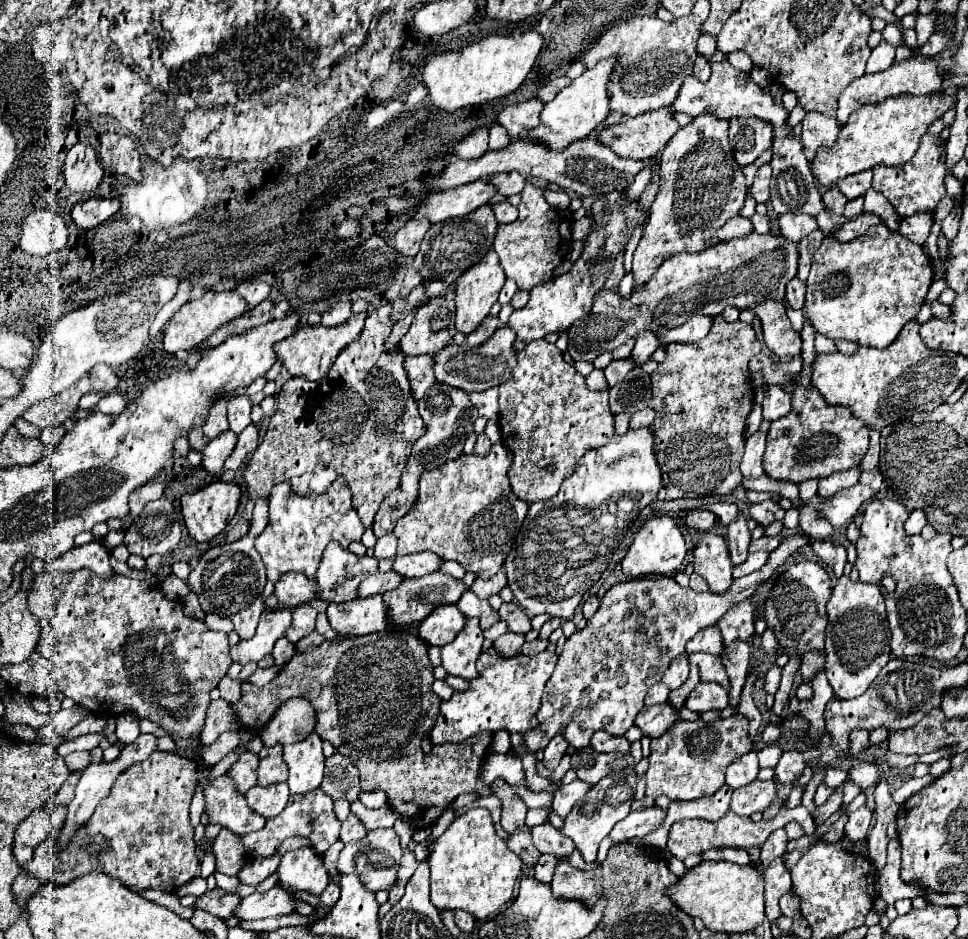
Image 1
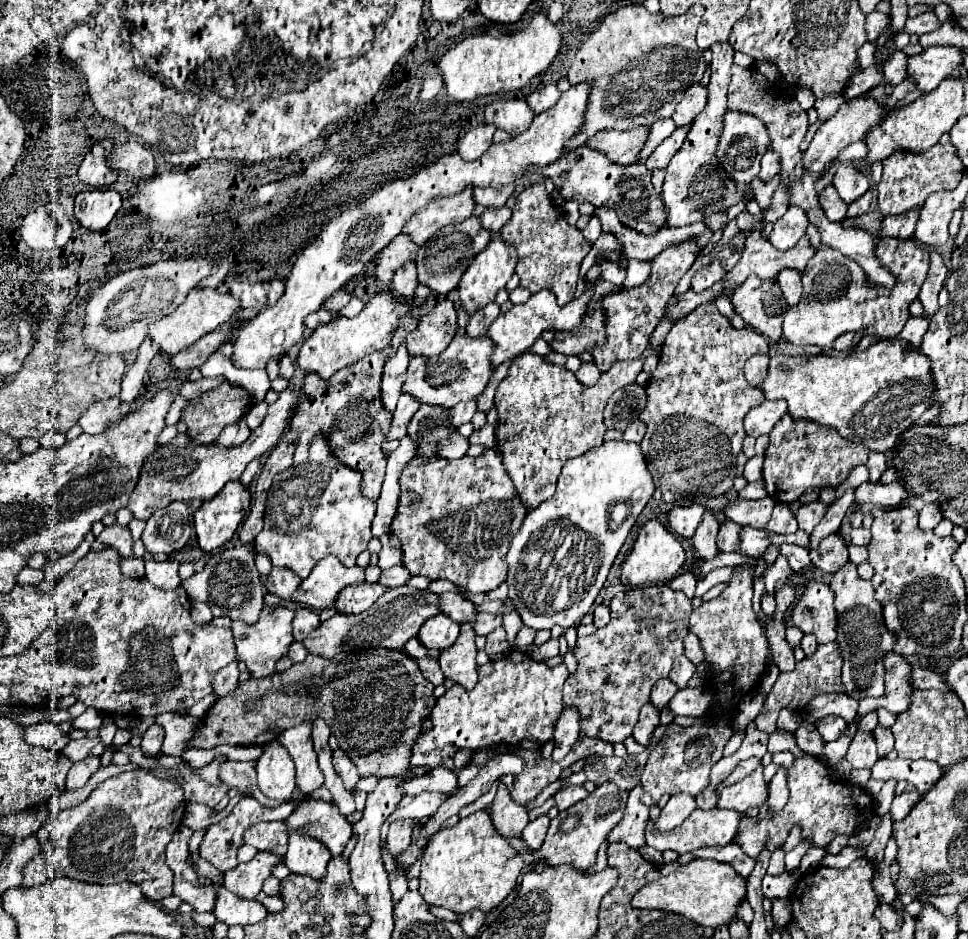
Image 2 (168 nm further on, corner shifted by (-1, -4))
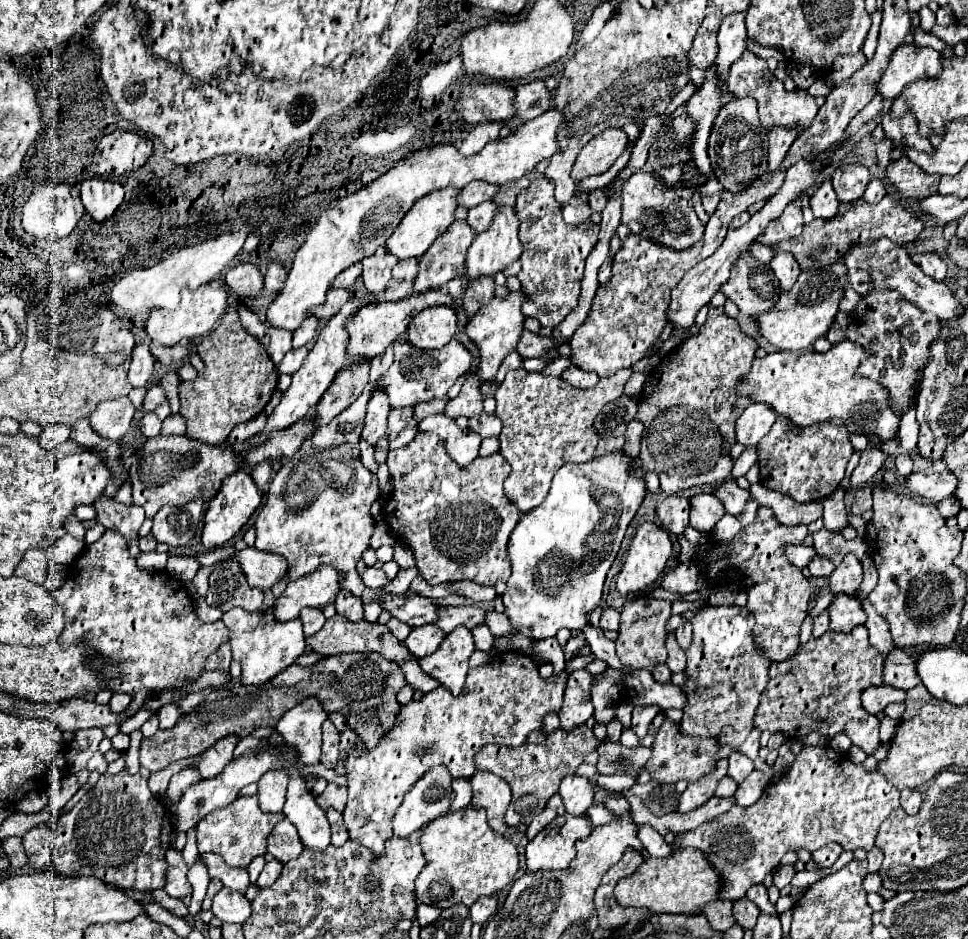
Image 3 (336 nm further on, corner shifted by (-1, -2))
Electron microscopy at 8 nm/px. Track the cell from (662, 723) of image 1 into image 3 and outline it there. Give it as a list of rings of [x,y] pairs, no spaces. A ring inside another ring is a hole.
[[[634,706],[632,712],[632,730],[636,732],[638,738],[644,738],[654,716],[660,712],[658,706]]]

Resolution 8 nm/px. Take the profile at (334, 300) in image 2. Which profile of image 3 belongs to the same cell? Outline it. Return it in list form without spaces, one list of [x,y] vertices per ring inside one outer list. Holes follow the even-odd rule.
[[[358,262],[356,266],[350,266],[350,268],[346,268],[342,274],[338,274],[338,278],[332,282],[332,286],[334,286],[334,288],[344,288],[344,290],[350,290],[350,288],[354,286],[356,278],[360,276],[360,272],[362,272],[362,264]]]

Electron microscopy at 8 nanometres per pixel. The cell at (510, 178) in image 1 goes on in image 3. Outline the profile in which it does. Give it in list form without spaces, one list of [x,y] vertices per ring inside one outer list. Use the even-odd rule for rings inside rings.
[[[470,182],[468,186],[464,186],[464,188],[460,190],[460,200],[458,200],[458,204],[460,204],[460,206],[466,206],[466,208],[472,208],[472,206],[478,206],[478,204],[482,204],[482,202],[486,202],[486,200],[496,198],[498,192],[500,192],[500,188],[498,188],[496,184],[490,186],[490,184],[486,184],[486,182]]]

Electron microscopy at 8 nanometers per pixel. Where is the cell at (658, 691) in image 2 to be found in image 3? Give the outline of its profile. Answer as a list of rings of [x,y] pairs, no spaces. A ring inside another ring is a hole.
[[[658,664],[654,670],[652,670],[652,676],[656,682],[660,684],[670,684],[670,678],[672,678],[672,672],[668,670],[666,664]]]

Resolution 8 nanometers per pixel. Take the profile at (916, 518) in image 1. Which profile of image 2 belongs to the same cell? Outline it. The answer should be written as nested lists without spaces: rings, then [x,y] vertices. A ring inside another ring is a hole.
[[[930,502],[930,504],[926,504],[926,506],[920,510],[920,528],[922,528],[922,530],[932,530],[942,518],[944,518],[944,516],[942,516],[940,506],[934,504],[934,502]]]

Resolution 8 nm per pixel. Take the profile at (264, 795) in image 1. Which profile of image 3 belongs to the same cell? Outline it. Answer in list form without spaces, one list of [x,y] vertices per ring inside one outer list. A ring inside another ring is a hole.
[[[238,796],[226,808],[214,810],[198,822],[198,828],[196,828],[196,832],[198,832],[198,850],[220,854],[228,866],[246,868],[254,856],[266,852],[266,836],[270,834],[272,826],[282,822],[282,820],[284,820],[284,814],[266,814],[266,812],[262,812],[260,806],[258,806],[256,796]]]

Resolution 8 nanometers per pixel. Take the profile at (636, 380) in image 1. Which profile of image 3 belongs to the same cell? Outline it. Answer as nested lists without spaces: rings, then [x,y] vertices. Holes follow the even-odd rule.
[[[622,394],[614,402],[608,402],[596,416],[594,428],[600,436],[624,436],[628,422],[636,418],[638,402],[632,396]]]

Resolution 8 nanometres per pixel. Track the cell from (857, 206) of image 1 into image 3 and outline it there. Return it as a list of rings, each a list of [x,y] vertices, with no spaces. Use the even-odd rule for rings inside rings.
[[[872,178],[870,184],[868,184],[868,188],[866,188],[866,192],[864,192],[864,196],[862,196],[862,200],[864,200],[864,202],[870,202],[870,206],[874,206],[874,204],[878,204],[884,196],[886,196],[886,186],[884,186],[878,178]]]

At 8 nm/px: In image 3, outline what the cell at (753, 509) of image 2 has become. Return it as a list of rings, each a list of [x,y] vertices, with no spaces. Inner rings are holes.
[[[726,480],[724,484],[720,484],[716,488],[714,496],[724,504],[728,514],[742,514],[746,502],[750,500],[750,492],[738,488],[738,484],[734,480]]]

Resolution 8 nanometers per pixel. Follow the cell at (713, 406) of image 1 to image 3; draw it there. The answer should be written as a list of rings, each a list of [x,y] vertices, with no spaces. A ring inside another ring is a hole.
[[[710,306],[708,318],[700,326],[700,332],[668,352],[648,374],[636,414],[636,420],[646,426],[638,458],[648,472],[658,474],[660,488],[668,496],[704,484],[716,486],[730,476],[734,466],[730,450],[736,444],[736,418],[744,412],[748,404],[752,404],[750,398],[742,398],[738,394],[738,382],[750,370],[754,362],[754,352],[758,348],[758,340],[750,334],[744,334],[738,322],[724,314],[724,308]]]

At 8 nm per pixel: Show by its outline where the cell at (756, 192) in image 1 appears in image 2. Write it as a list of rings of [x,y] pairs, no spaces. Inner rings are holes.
[[[768,150],[768,152],[764,154],[764,158],[762,158],[762,170],[760,170],[758,176],[760,176],[762,180],[770,182],[778,172],[780,172],[780,156],[778,156],[778,152]]]

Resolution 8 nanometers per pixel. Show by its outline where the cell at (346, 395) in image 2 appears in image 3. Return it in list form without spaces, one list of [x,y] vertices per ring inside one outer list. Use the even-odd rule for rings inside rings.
[[[360,438],[360,460],[372,474],[378,472],[378,462],[374,460],[374,446],[370,446],[364,438]]]

